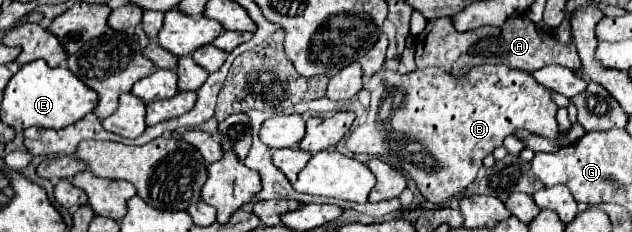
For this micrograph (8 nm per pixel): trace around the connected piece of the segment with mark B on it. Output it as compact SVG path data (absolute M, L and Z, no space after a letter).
M503 64L475 66L463 78L451 78L451 74L447 74L443 68L425 68L411 74L379 70L369 78L369 92L371 110L365 122L347 138L347 148L353 154L377 156L383 158L387 164L401 168L415 180L421 194L433 204L443 204L451 196L461 194L477 178L483 158L491 154L497 146L501 146L505 136L513 134L519 128L555 140L561 146L577 142L586 133L584 128L576 123L574 137L563 134L555 120L557 104L551 100L551 94L543 86L539 86L539 82L531 78L531 74L511 70Z

